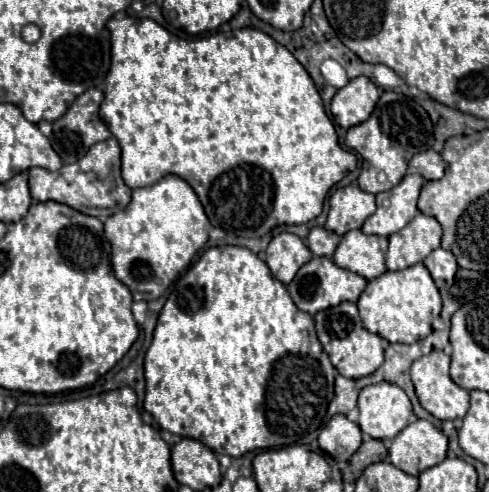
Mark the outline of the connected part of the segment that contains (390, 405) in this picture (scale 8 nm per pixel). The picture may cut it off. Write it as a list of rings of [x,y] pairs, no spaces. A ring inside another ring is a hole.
[[[390,382],[362,388],[358,396],[358,408],[358,426],[364,434],[376,440],[392,440],[408,424],[412,414],[412,404],[406,392]]]

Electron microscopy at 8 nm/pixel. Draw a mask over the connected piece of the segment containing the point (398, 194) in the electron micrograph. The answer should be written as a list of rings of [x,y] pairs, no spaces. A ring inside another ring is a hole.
[[[410,174],[392,190],[376,194],[376,212],[364,222],[362,232],[390,236],[404,228],[418,214],[416,200],[422,184],[424,178],[420,174]]]

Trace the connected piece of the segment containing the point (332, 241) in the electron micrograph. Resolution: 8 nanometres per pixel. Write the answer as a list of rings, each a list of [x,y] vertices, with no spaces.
[[[320,226],[312,228],[310,234],[308,234],[308,238],[306,238],[306,244],[308,244],[310,252],[314,256],[326,256],[326,258],[332,258],[338,242],[340,242],[338,234],[330,232],[326,228],[320,228]]]

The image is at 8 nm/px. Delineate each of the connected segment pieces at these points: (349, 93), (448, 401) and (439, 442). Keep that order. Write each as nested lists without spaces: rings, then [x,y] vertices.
[[[358,76],[350,80],[332,98],[330,110],[332,110],[334,122],[340,124],[342,128],[352,128],[368,120],[378,98],[380,98],[380,90],[370,78]]]
[[[432,350],[428,356],[422,356],[412,364],[412,384],[416,388],[416,396],[420,404],[438,420],[464,418],[468,412],[468,392],[452,382],[448,368],[450,356],[446,356],[442,350]]]
[[[428,420],[408,424],[388,450],[390,462],[410,476],[418,476],[426,468],[440,464],[446,458],[448,438]]]

